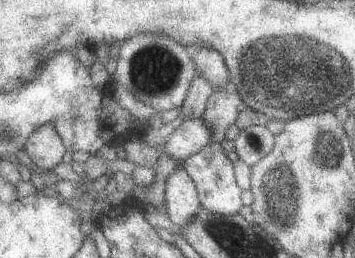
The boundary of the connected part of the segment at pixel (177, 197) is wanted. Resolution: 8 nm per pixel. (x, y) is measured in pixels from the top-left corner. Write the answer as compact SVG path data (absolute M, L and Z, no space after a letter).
M183 167L167 178L165 198L167 215L180 229L188 226L202 209L197 184Z

